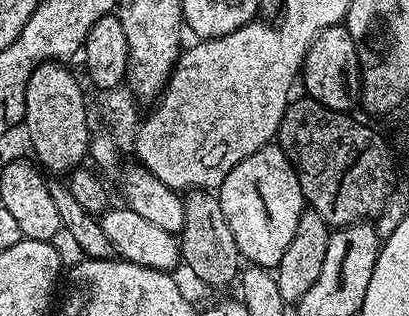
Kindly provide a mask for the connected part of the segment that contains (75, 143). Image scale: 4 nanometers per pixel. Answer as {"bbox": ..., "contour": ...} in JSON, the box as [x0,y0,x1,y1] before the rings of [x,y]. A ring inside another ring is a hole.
{"bbox":[26,61,89,173],"contour":[[[60,61],[43,63],[34,69],[26,91],[26,128],[35,162],[48,173],[71,173],[89,154],[88,107],[80,83]]]}

